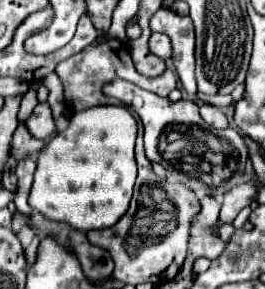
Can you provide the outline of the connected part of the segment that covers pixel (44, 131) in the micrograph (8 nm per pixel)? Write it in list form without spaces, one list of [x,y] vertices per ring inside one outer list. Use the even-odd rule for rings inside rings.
[[[39,103],[33,111],[33,115],[29,119],[25,119],[25,127],[31,133],[31,137],[41,139],[41,141],[49,141],[55,133],[57,133],[57,125],[55,125],[55,117],[51,113],[49,103]]]

